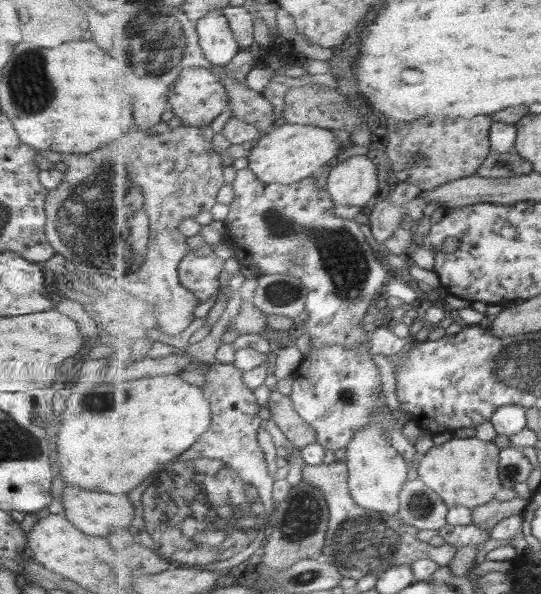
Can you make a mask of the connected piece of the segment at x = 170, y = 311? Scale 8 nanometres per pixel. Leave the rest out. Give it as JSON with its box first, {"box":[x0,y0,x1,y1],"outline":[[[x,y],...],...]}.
{"box":[44,124,225,336],"outline":[[[183,124],[183,126],[175,127],[171,129],[169,133],[154,133],[148,132],[148,130],[137,130],[133,128],[129,132],[129,138],[117,138],[117,142],[111,142],[107,144],[105,148],[99,148],[91,154],[71,154],[71,156],[63,156],[62,162],[66,165],[66,171],[63,175],[61,184],[58,184],[55,188],[48,190],[44,200],[44,213],[47,216],[47,220],[53,224],[53,230],[57,232],[60,241],[65,244],[69,251],[79,258],[79,262],[83,263],[83,268],[89,268],[86,272],[89,282],[102,281],[109,279],[109,274],[125,274],[128,283],[131,285],[131,291],[136,294],[143,302],[148,302],[154,306],[156,310],[156,322],[159,324],[159,329],[164,333],[171,336],[177,336],[177,334],[187,334],[187,328],[189,324],[193,322],[193,312],[195,308],[199,306],[201,302],[187,287],[182,285],[180,281],[180,264],[185,257],[189,254],[189,246],[187,246],[188,235],[183,234],[180,231],[180,222],[186,218],[197,216],[201,212],[209,212],[215,203],[218,202],[218,194],[220,190],[225,186],[225,178],[223,178],[223,172],[225,172],[225,164],[223,164],[223,158],[219,152],[215,152],[213,148],[213,138],[215,138],[215,132],[213,128],[209,126],[189,126]]]}

